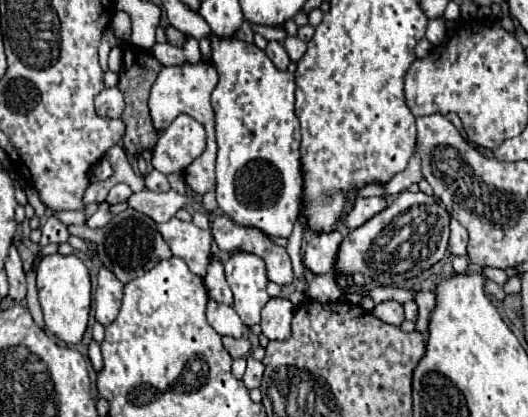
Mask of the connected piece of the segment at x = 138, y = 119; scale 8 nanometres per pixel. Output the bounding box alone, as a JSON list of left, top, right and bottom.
[118,43,162,157]

